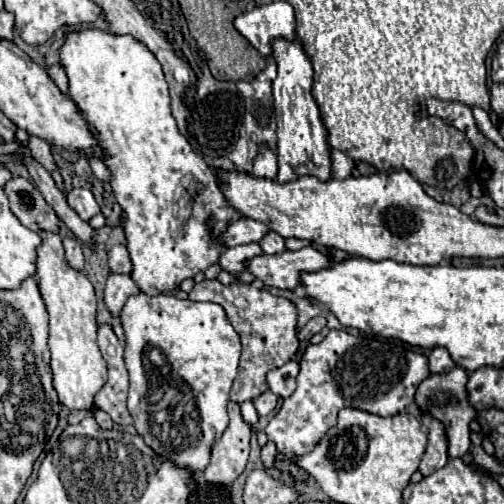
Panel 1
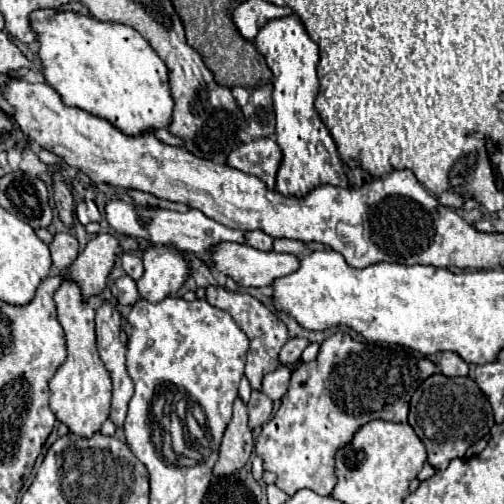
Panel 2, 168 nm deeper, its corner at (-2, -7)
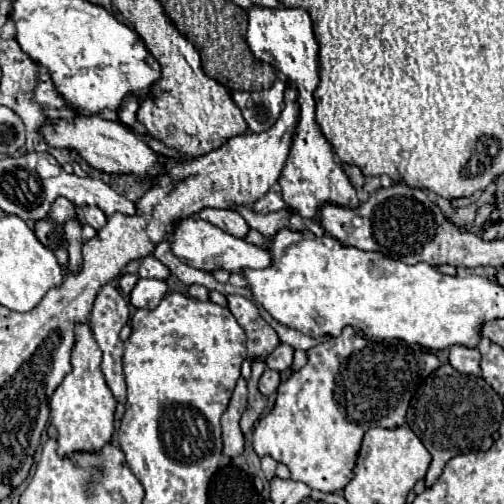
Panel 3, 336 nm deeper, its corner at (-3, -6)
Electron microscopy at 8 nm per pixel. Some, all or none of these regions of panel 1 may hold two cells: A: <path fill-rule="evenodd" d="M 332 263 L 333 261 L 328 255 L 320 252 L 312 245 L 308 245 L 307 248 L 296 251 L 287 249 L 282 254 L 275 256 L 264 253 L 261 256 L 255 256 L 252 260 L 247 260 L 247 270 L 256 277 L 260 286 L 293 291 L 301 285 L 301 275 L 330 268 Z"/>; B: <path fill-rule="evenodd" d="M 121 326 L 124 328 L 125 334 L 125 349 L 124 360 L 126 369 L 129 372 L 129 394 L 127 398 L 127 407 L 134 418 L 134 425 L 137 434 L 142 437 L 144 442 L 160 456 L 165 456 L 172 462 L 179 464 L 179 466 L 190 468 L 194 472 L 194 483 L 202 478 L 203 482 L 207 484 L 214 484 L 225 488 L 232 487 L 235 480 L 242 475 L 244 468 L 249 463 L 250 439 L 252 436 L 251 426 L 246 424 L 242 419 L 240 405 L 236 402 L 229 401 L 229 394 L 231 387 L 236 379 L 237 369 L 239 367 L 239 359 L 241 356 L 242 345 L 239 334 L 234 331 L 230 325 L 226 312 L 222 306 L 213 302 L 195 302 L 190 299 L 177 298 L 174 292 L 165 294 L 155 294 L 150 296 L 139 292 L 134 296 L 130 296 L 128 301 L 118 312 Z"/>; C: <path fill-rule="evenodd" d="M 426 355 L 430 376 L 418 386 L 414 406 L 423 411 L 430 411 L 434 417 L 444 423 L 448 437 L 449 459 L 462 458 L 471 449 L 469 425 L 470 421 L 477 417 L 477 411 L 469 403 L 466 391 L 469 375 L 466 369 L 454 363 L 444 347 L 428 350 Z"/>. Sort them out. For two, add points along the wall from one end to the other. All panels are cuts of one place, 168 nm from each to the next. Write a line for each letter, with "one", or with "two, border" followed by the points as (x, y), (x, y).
A: one
B: two, border (228, 400), (226, 404), (227, 425), (211, 447), (208, 463), (201, 473), (202, 477)
C: two, border (457, 365), (454, 365), (447, 371), (430, 373)

